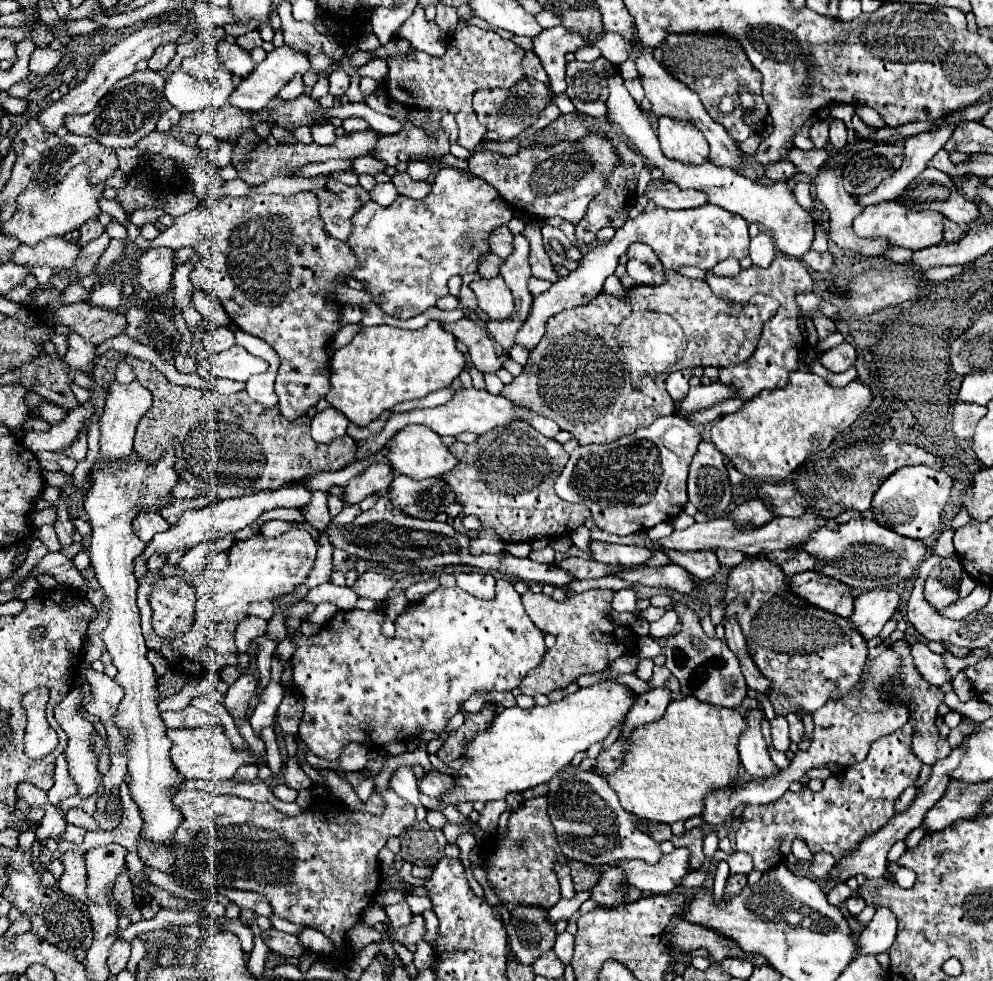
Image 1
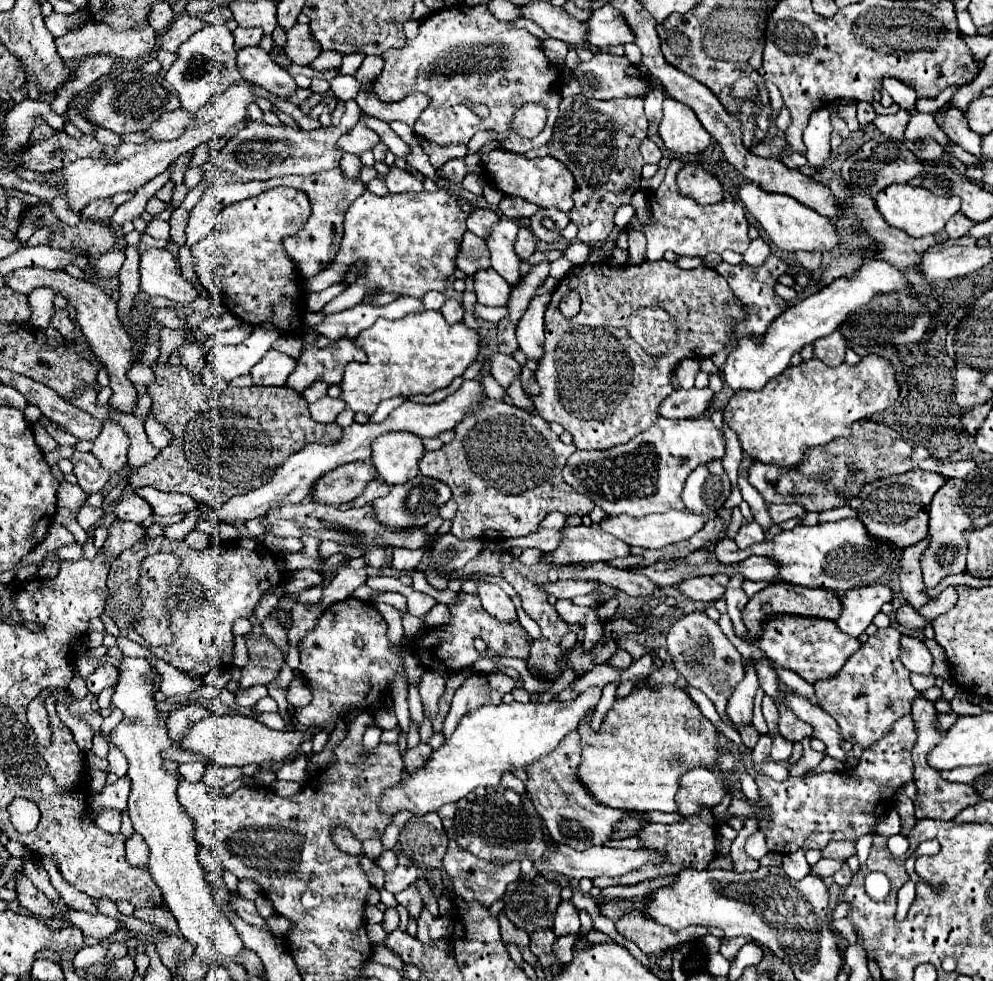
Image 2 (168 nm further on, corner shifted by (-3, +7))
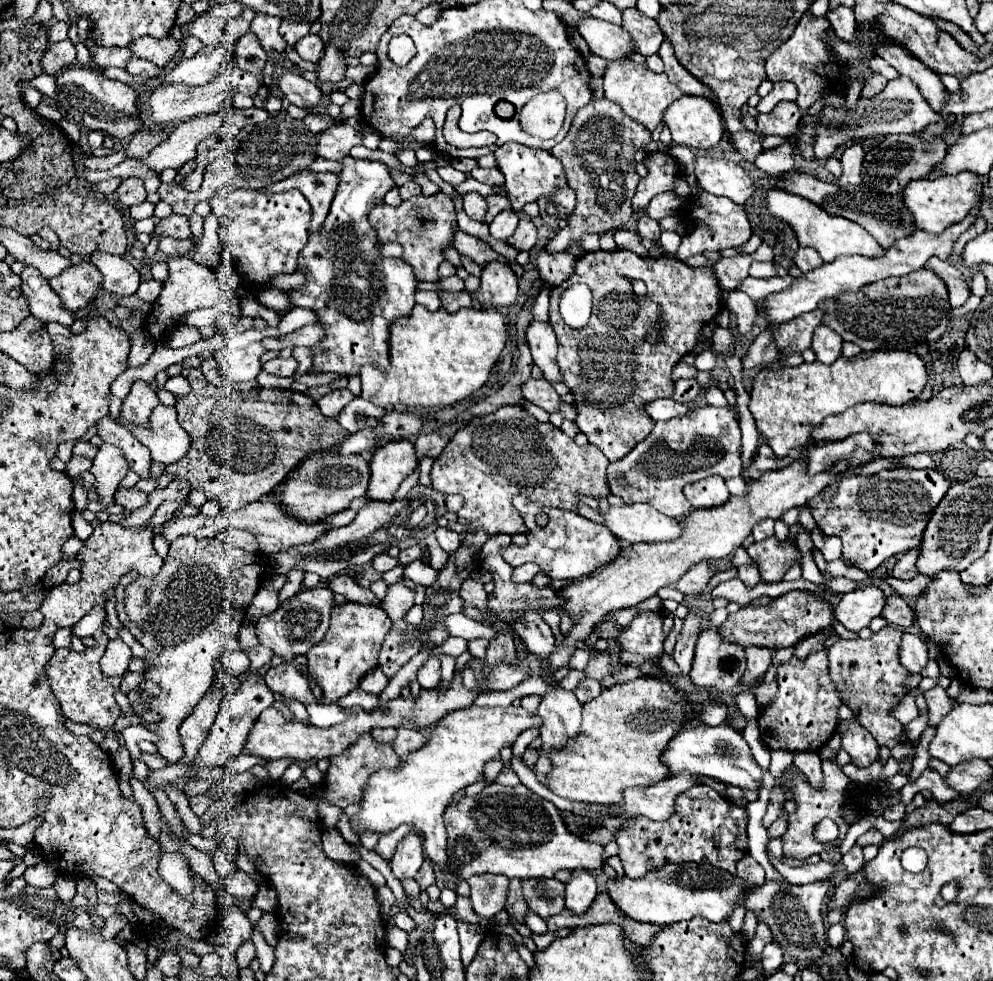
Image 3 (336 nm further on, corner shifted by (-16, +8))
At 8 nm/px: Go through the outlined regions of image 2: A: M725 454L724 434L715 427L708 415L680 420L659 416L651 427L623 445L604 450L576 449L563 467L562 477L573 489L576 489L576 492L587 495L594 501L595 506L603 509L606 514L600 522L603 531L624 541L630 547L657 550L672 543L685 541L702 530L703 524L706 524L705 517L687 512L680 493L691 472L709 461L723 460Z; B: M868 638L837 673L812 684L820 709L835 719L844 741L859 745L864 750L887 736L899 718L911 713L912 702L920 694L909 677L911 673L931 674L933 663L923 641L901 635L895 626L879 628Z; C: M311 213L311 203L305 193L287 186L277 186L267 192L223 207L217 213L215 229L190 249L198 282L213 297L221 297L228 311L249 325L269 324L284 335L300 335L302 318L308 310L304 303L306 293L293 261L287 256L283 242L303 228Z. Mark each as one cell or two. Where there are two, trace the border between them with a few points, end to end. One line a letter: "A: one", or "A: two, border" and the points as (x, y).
A: two, border (684, 510), (671, 509), (643, 516), (625, 513), (606, 514)
B: two, border (902, 635), (899, 639), (899, 659), (911, 672)
C: one

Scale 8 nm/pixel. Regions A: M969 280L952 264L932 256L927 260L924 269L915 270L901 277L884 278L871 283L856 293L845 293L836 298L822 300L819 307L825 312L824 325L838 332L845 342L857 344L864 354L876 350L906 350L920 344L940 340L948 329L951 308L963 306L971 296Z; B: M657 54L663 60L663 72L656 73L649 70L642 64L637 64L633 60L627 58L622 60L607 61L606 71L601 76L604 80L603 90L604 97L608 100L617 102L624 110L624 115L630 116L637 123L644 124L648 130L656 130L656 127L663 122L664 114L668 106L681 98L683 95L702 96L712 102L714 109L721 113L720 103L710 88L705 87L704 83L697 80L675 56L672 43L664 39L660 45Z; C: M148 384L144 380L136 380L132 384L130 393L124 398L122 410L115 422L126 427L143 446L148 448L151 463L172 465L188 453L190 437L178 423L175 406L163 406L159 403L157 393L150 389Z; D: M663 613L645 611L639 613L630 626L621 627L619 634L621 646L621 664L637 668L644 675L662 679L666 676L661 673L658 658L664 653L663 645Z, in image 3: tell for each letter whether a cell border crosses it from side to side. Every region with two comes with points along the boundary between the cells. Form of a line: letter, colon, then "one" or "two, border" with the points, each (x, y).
A: two, border (924, 269), (933, 271), (943, 281), (951, 307)
B: two, border (663, 70), (669, 80), (683, 94)
C: two, border (158, 402), (145, 424), (128, 422), (119, 416)
D: one

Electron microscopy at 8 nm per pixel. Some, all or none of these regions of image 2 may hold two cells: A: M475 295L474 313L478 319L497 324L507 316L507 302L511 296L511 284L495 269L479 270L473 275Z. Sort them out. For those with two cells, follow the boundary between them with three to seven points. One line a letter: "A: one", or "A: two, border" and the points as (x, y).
A: two, border (476, 303), (479, 302), (487, 306), (506, 306)

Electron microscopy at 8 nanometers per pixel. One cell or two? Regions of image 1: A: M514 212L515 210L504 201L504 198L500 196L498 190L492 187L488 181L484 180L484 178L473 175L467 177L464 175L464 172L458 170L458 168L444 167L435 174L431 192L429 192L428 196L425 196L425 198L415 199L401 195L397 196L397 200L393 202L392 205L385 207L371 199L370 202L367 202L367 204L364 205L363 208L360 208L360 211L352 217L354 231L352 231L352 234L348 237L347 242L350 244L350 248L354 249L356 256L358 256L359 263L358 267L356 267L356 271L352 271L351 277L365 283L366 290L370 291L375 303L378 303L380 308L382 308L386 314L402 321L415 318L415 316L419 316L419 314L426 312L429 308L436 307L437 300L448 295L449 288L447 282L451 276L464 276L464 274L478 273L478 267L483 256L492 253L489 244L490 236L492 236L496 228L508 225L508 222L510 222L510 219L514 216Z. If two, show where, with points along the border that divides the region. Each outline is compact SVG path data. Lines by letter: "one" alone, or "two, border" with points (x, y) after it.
A: one

